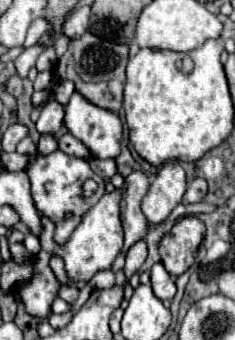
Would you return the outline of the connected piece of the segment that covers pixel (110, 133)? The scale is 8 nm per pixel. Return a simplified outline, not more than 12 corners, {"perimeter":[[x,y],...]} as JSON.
{"perimeter":[[80,92],[66,104],[66,128],[94,158],[120,154],[122,122]]}

